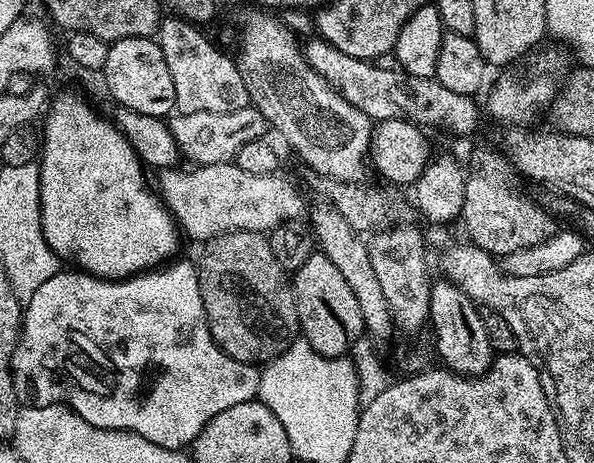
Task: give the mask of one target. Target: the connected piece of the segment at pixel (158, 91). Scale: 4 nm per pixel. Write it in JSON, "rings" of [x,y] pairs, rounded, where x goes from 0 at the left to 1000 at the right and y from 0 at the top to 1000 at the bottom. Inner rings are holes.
{"rings":[[[224,80],[190,91],[168,158],[178,164],[178,192],[199,216],[204,233],[274,257],[295,242],[296,188],[290,188],[290,162],[283,153],[283,136],[276,136],[276,110],[269,110],[259,80]]]}

